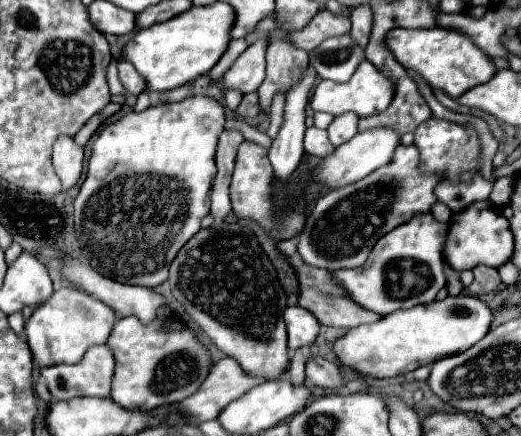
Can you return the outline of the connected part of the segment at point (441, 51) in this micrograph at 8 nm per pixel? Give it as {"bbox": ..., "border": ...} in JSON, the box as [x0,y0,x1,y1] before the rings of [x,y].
{"bbox":[386,26,498,98],"border":[[[440,26],[428,30],[394,28],[386,36],[386,44],[404,68],[416,70],[432,88],[440,88],[452,98],[462,96],[472,86],[488,82],[498,72],[492,58],[484,50],[480,50],[472,42],[472,38],[454,28],[440,28]]]}

